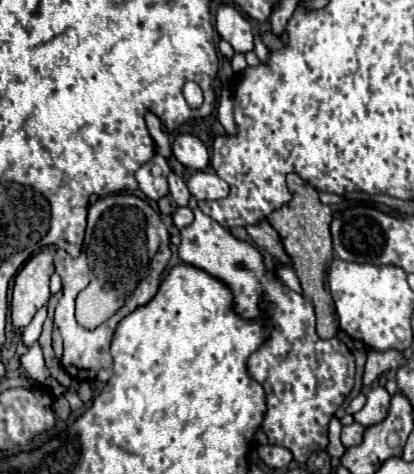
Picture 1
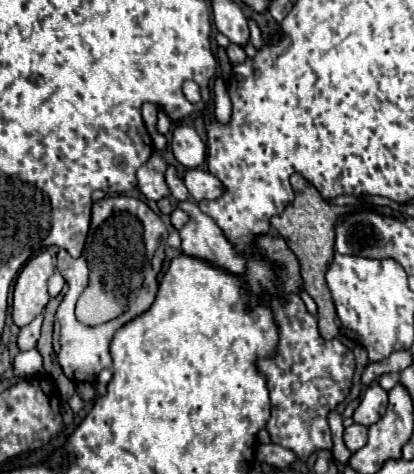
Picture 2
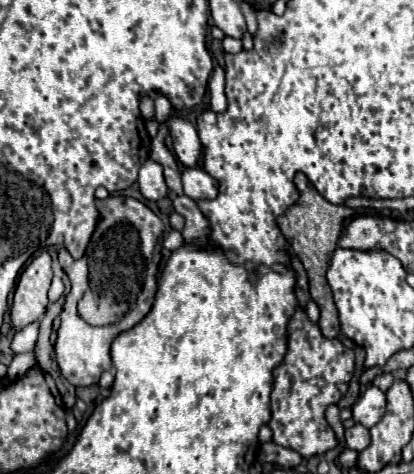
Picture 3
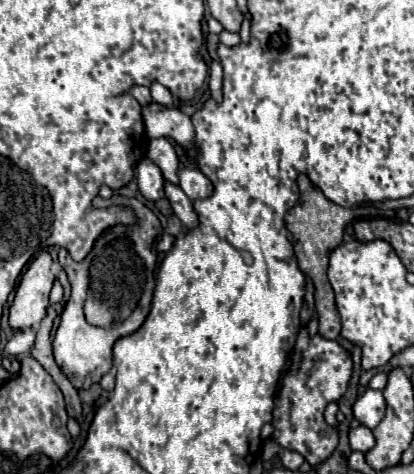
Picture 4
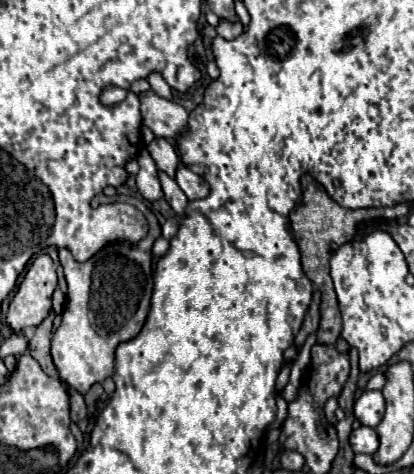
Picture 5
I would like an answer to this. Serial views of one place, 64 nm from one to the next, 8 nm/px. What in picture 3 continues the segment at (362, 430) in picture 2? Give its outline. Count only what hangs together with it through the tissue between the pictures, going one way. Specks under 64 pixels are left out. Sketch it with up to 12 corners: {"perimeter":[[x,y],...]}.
{"perimeter":[[362,424],[346,430],[346,446],[362,452],[370,446],[370,430]]}

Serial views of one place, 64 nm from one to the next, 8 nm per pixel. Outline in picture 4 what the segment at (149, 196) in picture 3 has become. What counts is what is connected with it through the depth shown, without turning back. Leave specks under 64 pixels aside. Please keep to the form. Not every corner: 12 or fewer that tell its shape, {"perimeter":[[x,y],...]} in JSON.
{"perimeter":[[152,160],[136,166],[136,182],[146,200],[164,198],[164,176]]}

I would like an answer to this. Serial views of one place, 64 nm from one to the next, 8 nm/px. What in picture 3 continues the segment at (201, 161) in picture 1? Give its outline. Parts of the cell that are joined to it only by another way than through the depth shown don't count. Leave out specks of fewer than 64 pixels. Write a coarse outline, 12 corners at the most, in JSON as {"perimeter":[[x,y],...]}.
{"perimeter":[[172,114],[166,126],[176,158],[192,168],[200,138],[192,122]]}

